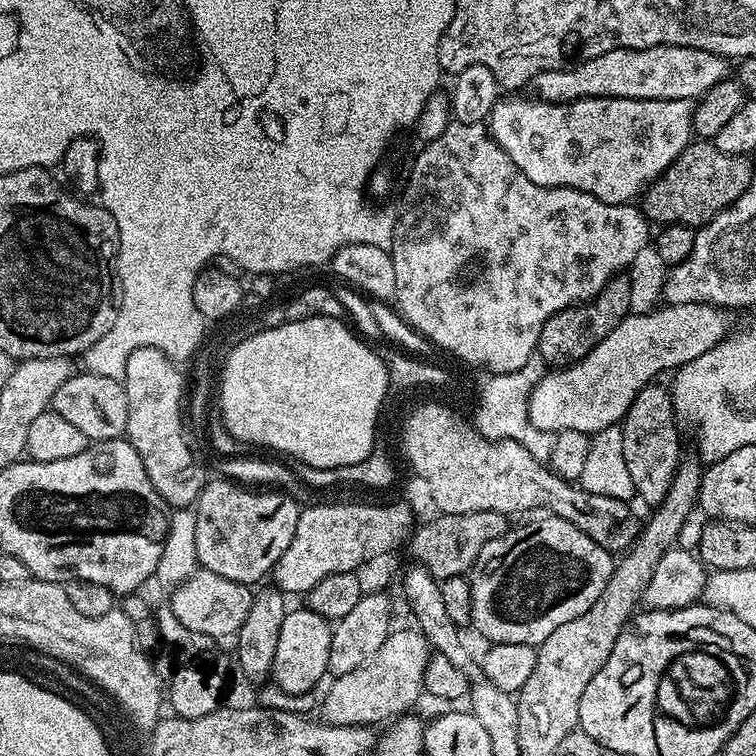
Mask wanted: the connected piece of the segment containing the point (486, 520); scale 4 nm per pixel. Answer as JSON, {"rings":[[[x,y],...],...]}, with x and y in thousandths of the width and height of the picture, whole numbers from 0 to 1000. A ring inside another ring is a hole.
{"rings":[[[636,675],[622,680],[577,680],[573,684],[573,688],[563,689],[557,698],[554,694],[544,705],[542,716],[545,714],[545,735],[550,739],[546,742],[554,750],[562,751],[579,770],[623,757],[630,747],[630,738],[634,735],[638,722],[643,722],[643,717],[653,717],[653,712],[668,709],[675,697],[673,684],[664,679],[655,679],[653,675]]]}

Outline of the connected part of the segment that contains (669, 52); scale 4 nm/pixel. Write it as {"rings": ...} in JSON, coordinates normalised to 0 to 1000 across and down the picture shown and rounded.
{"rings":[[[872,58],[858,63],[813,63],[769,78],[761,87],[713,95],[704,103],[701,119],[708,131],[724,132],[728,138],[755,138],[759,132],[792,127],[921,135],[944,114],[950,114],[950,108],[964,104],[963,85],[966,79],[962,74],[896,58]]]}

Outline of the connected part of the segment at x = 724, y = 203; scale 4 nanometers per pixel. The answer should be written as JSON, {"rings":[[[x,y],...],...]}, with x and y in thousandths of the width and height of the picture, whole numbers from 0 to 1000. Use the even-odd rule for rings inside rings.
{"rings":[[[926,183],[919,188],[922,190],[906,189],[905,197],[897,204],[897,209],[890,212],[889,218],[852,250],[844,274],[851,280],[853,291],[864,298],[906,296],[909,302],[921,302],[935,291],[943,291],[951,280],[964,275],[992,246],[997,228],[989,206],[960,204],[950,198],[946,189],[937,183]]]}

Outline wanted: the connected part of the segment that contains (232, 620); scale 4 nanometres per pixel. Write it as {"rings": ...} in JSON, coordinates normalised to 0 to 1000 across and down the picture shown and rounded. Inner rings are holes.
{"rings":[[[271,751],[261,753],[255,762],[238,771],[233,783],[228,806],[235,813],[237,823],[255,840],[259,837],[280,844],[313,840],[331,810],[336,790],[329,774],[294,765]]]}

